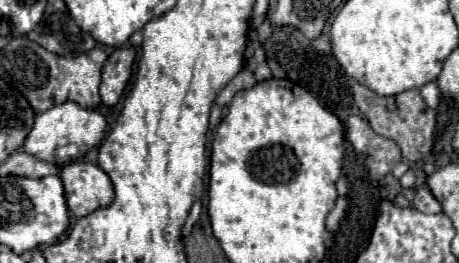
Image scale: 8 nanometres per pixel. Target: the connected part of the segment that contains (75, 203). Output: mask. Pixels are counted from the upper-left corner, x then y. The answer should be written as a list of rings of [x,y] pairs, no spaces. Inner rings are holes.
[[[69,163],[59,173],[65,187],[67,209],[73,217],[85,217],[97,207],[107,207],[113,201],[113,185],[109,175],[93,163]]]

